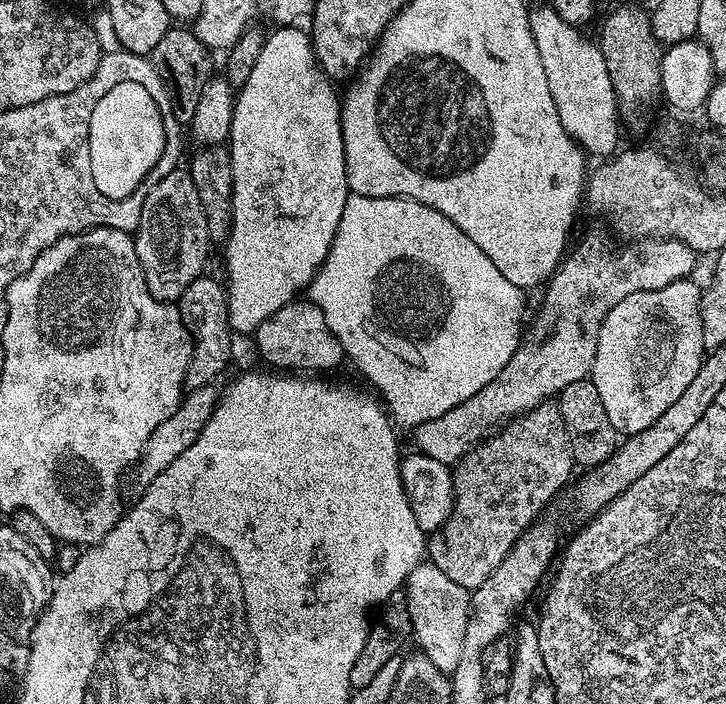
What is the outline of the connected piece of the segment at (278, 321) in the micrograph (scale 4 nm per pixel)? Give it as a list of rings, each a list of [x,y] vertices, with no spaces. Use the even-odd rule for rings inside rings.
[[[297,298],[282,306],[278,314],[270,314],[270,318],[266,318],[266,322],[256,328],[254,339],[261,358],[266,363],[273,364],[276,367],[273,369],[276,370],[303,370],[308,374],[324,374],[327,368],[336,368],[346,360],[342,342],[338,342],[338,338],[334,338],[334,330],[326,326],[322,310],[304,298]]]

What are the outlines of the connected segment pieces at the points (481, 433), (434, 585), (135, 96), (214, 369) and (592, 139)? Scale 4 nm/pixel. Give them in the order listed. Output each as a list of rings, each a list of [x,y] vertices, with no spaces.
[[[588,236],[576,249],[573,247],[543,289],[544,309],[538,326],[544,336],[530,344],[521,343],[498,378],[481,385],[478,394],[430,422],[415,425],[415,447],[430,458],[438,458],[438,462],[455,466],[470,449],[479,446],[508,421],[558,397],[570,382],[589,379],[596,357],[598,330],[611,308],[635,292],[689,279],[698,260],[697,253],[680,240],[649,238],[623,246],[611,248],[602,237]]]
[[[421,562],[410,570],[408,579],[402,585],[402,595],[408,602],[412,636],[420,643],[419,651],[434,662],[439,672],[453,673],[465,639],[469,589],[446,578],[446,574],[442,574],[442,570],[431,562]]]
[[[122,80],[112,86],[112,92],[100,102],[92,120],[92,170],[98,188],[114,198],[126,198],[138,190],[141,182],[148,182],[154,174],[154,166],[162,162],[168,150],[168,132],[162,122],[162,102],[154,100],[148,88],[138,80]]]
[[[202,274],[186,290],[182,290],[178,301],[180,317],[192,336],[192,357],[184,379],[185,389],[201,388],[219,381],[224,367],[228,364],[228,355],[232,352],[234,333],[228,325],[228,293],[225,285],[220,284],[209,274]]]
[[[544,6],[544,8],[533,7],[531,11],[529,11],[528,17],[530,18],[530,30],[534,34],[534,46],[538,50],[538,58],[542,58],[542,70],[546,70],[546,82],[550,86],[550,94],[554,98],[554,106],[558,106],[558,116],[562,118],[562,126],[566,126],[566,132],[584,149],[589,157],[611,157],[618,148],[616,143],[620,140],[620,122],[622,126],[622,120],[618,115],[618,109],[616,107],[616,95],[614,94],[614,86],[610,82],[610,70],[606,70],[606,62],[604,61],[604,55],[602,54],[599,43],[597,43],[595,39],[587,40],[587,38],[580,33],[583,31],[581,31],[577,25],[571,24],[570,22],[562,22],[562,18],[558,18],[558,14],[554,14],[554,10],[551,6]]]

